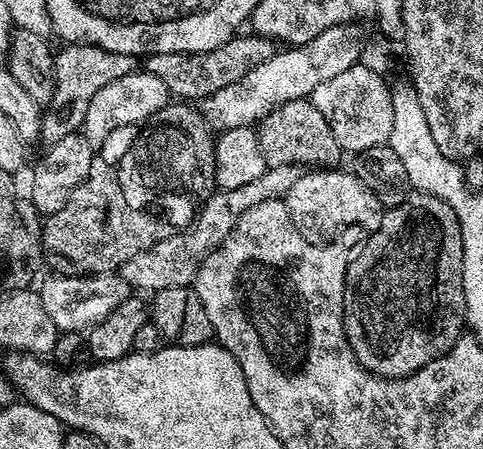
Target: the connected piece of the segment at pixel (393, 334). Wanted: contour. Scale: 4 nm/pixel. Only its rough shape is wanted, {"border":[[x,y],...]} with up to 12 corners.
{"border":[[409,192],[348,262],[344,330],[399,379],[466,325],[462,231]]}

